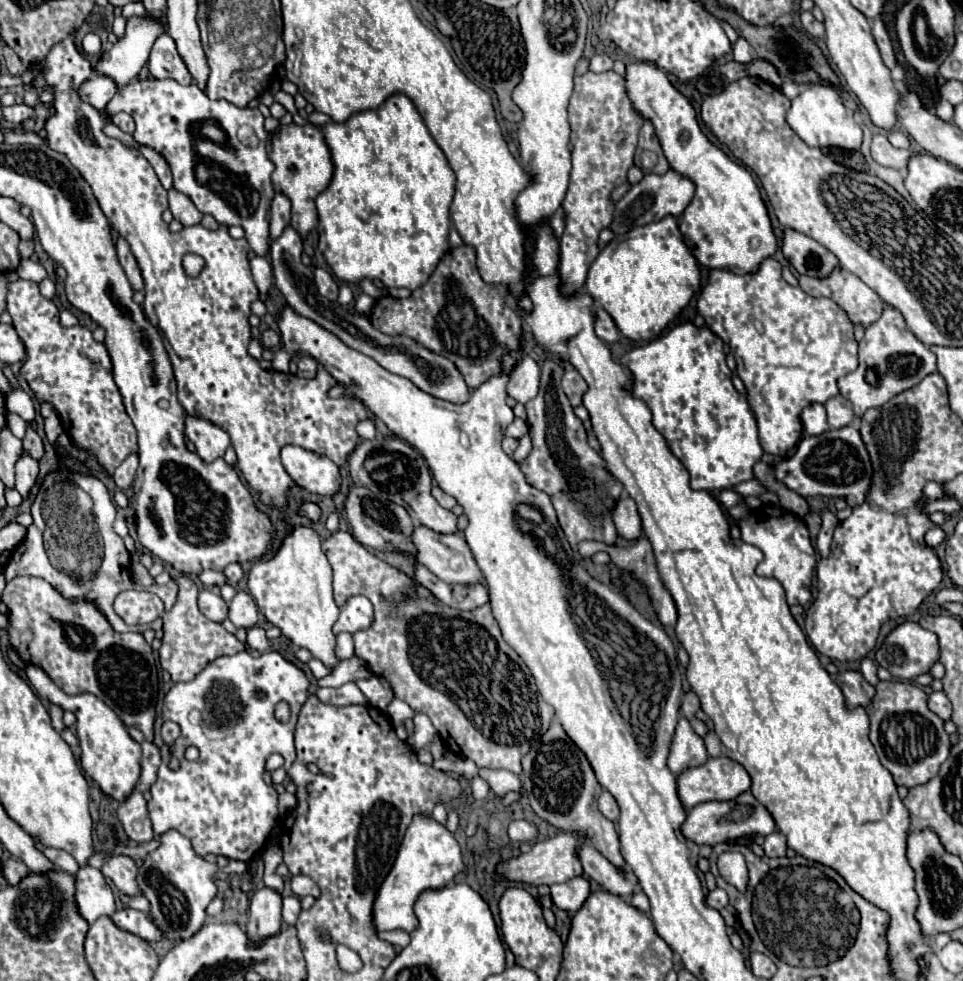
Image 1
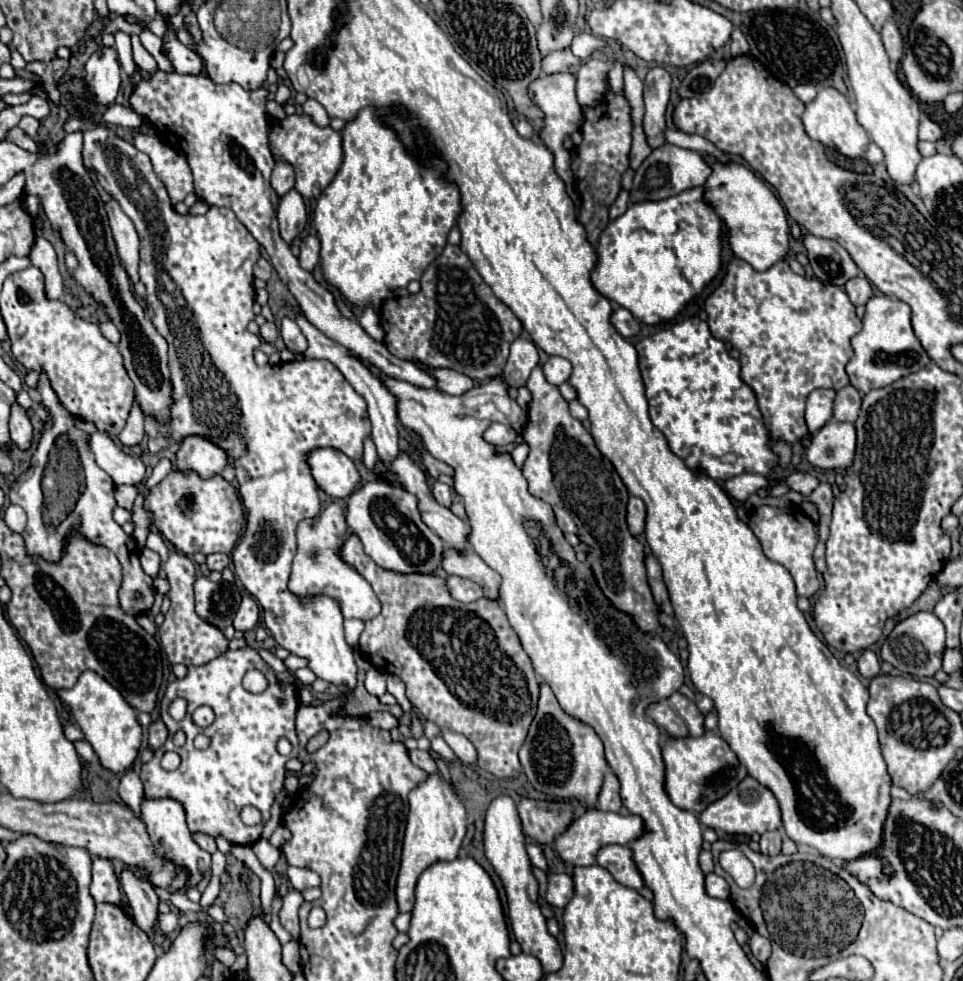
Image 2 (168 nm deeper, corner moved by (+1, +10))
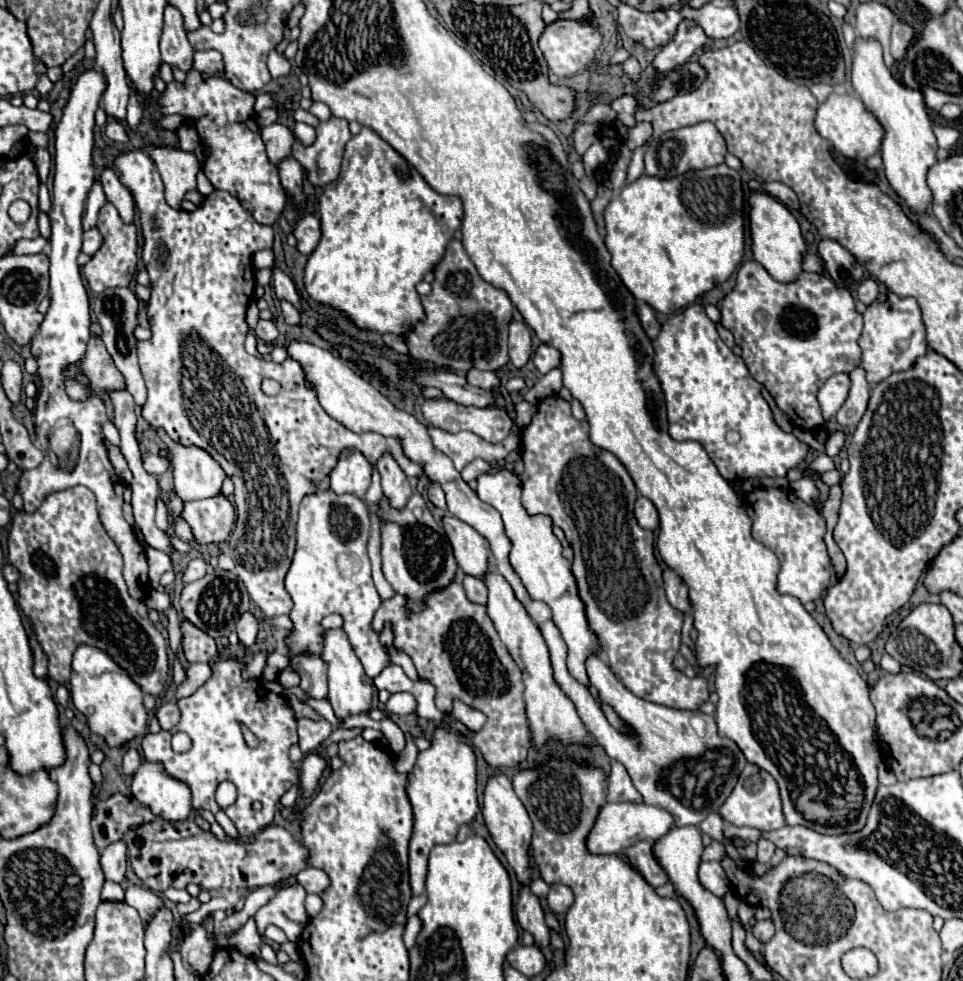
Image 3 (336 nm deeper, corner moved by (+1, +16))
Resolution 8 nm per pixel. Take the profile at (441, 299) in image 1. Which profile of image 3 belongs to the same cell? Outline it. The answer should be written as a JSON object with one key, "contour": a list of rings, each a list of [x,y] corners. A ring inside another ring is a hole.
{"contour":[[[460,240],[450,242],[444,258],[434,268],[432,294],[420,300],[426,318],[404,334],[412,358],[458,374],[466,374],[470,368],[494,372],[508,362],[506,342],[514,306],[504,290],[494,288],[478,274]]]}

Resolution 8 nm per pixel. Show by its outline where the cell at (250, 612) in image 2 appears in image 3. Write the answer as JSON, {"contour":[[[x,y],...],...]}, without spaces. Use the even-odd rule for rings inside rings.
{"contour":[[[244,612],[236,624],[236,632],[240,642],[248,648],[254,644],[256,640],[256,632],[258,632],[258,620],[252,616],[252,612]]]}

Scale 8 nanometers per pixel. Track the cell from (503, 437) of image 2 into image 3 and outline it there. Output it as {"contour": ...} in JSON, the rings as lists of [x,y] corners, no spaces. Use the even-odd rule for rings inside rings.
{"contour":[[[426,400],[422,404],[424,418],[442,430],[470,430],[488,442],[500,442],[510,434],[512,418],[502,408],[474,408],[452,400]]]}

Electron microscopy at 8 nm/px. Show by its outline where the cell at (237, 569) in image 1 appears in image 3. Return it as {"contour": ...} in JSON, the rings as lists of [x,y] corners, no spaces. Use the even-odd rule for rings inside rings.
{"contour":[[[200,556],[200,558],[194,558],[186,568],[184,568],[184,582],[194,582],[198,578],[202,578],[206,574],[206,566],[208,562]]]}

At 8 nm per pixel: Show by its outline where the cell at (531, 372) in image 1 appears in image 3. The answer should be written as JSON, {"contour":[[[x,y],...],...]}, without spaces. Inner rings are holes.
{"contour":[[[522,322],[510,324],[508,350],[510,350],[510,362],[516,368],[526,366],[526,362],[532,356],[532,336],[530,336],[530,330],[528,330],[526,324],[522,324]]]}

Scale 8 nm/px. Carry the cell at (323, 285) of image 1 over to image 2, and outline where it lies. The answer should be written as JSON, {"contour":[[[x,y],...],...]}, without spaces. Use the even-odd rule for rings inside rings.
{"contour":[[[308,236],[302,244],[300,244],[300,266],[308,272],[314,270],[314,266],[320,262],[320,242],[316,236]]]}

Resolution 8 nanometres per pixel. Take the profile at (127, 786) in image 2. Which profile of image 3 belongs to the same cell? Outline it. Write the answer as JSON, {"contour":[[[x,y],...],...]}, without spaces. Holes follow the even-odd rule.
{"contour":[[[130,748],[130,750],[126,752],[126,756],[124,756],[124,764],[122,764],[124,776],[126,776],[126,778],[132,778],[132,776],[136,774],[136,770],[140,768],[140,764],[142,764],[142,758],[140,758],[138,750]]]}

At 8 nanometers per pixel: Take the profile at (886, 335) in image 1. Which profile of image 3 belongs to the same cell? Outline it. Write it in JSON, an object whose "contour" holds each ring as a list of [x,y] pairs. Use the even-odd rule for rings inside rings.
{"contour":[[[892,292],[876,298],[864,312],[864,330],[858,340],[862,348],[862,368],[866,372],[866,380],[876,384],[888,378],[894,372],[908,370],[916,358],[924,356],[928,350],[922,314],[914,298],[900,298]]]}

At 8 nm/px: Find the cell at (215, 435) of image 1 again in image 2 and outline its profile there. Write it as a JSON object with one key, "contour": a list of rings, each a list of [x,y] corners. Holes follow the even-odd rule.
{"contour":[[[202,436],[186,438],[174,458],[174,466],[180,472],[194,472],[200,478],[212,478],[226,468],[226,452]]]}

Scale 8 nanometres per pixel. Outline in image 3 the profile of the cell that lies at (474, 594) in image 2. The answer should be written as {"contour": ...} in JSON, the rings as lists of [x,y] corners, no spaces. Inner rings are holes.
{"contour":[[[464,576],[464,590],[466,590],[466,596],[468,600],[476,602],[476,604],[486,604],[488,600],[488,590],[486,590],[486,584],[482,578],[476,578],[476,576]]]}

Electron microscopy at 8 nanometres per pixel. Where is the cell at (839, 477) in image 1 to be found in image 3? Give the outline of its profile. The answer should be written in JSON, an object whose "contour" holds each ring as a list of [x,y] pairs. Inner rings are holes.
{"contour":[[[828,430],[828,440],[826,440],[826,454],[828,456],[838,456],[840,450],[844,448],[846,442],[846,432],[844,430]]]}

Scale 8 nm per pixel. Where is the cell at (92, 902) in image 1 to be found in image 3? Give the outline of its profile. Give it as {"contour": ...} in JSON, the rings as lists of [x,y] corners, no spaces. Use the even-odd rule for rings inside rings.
{"contour":[[[120,840],[104,848],[100,852],[100,864],[102,864],[106,880],[122,882],[126,874],[126,844],[122,844]]]}

